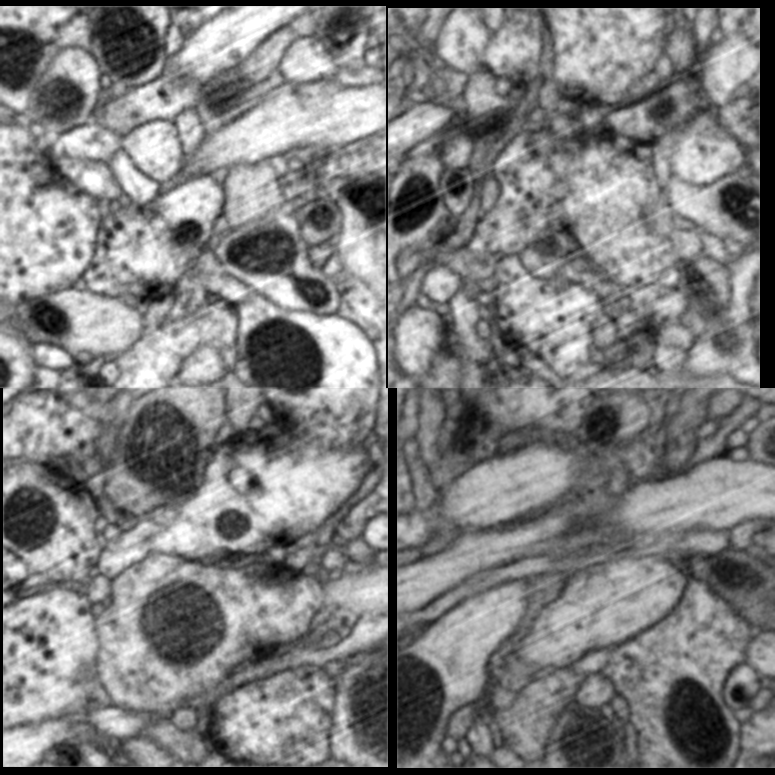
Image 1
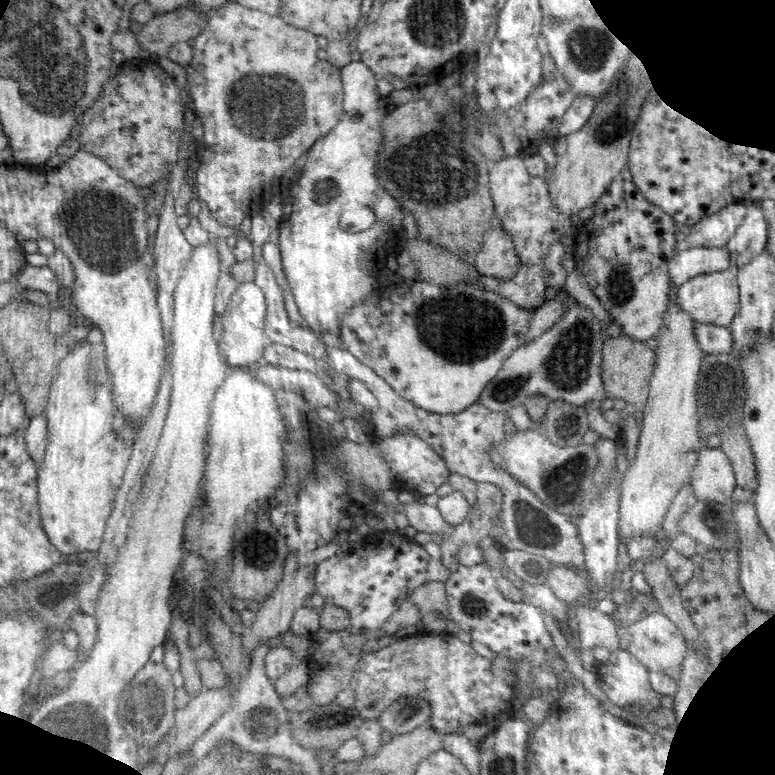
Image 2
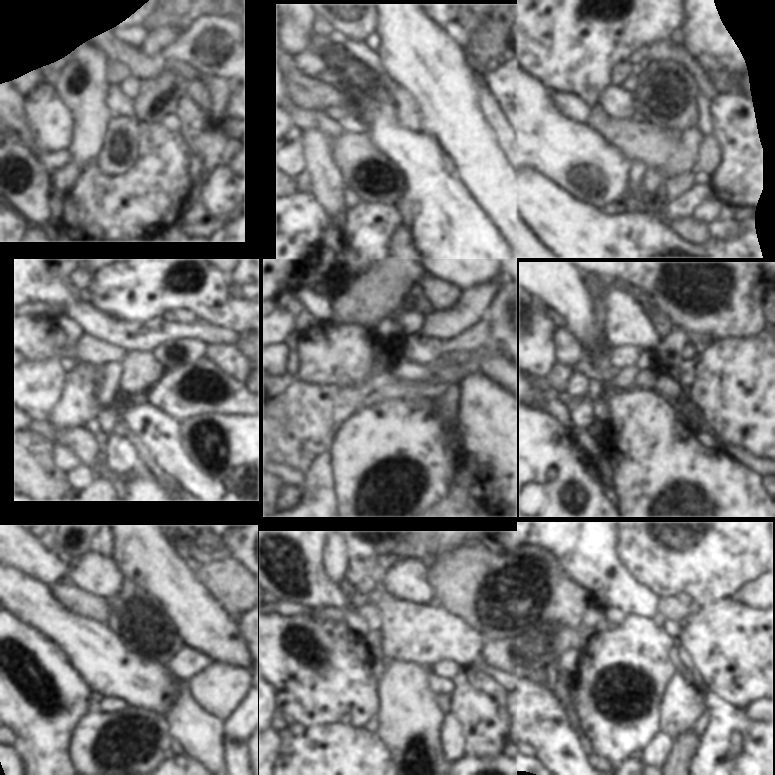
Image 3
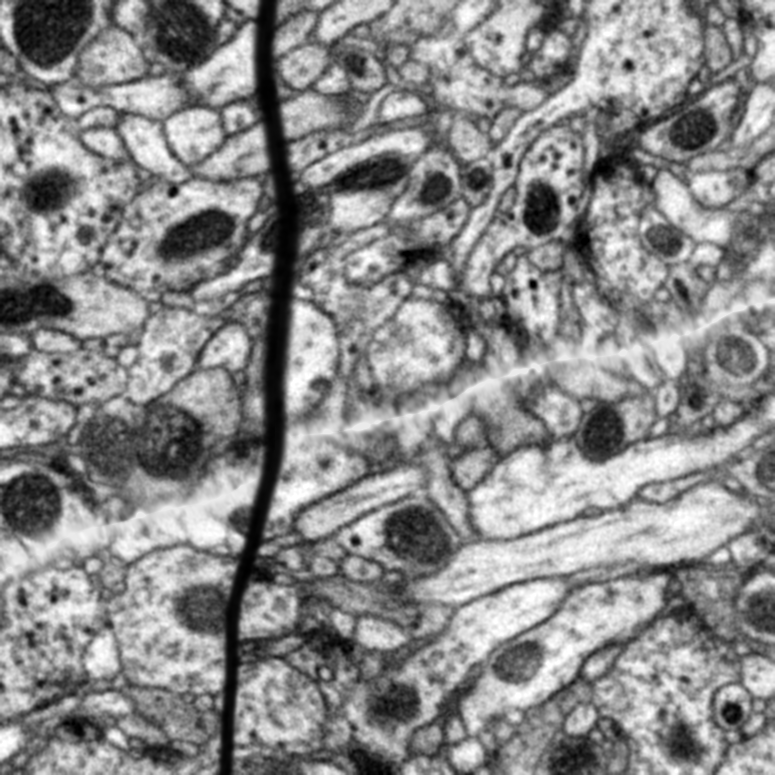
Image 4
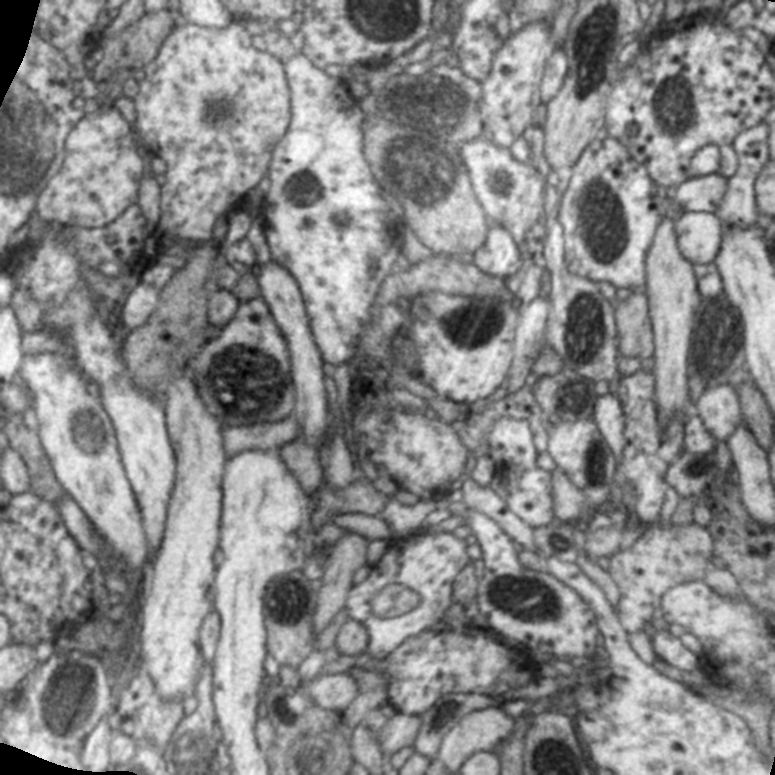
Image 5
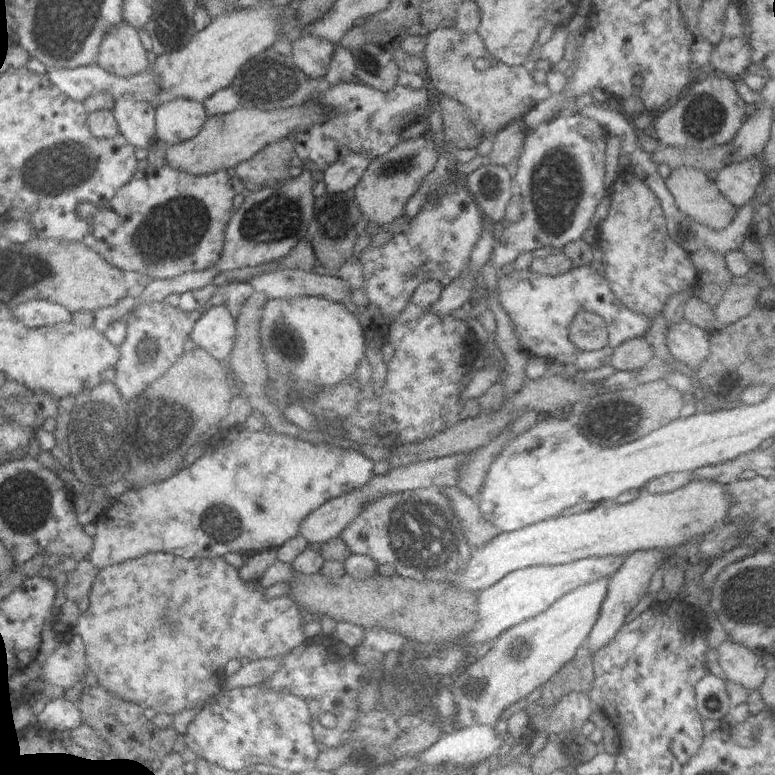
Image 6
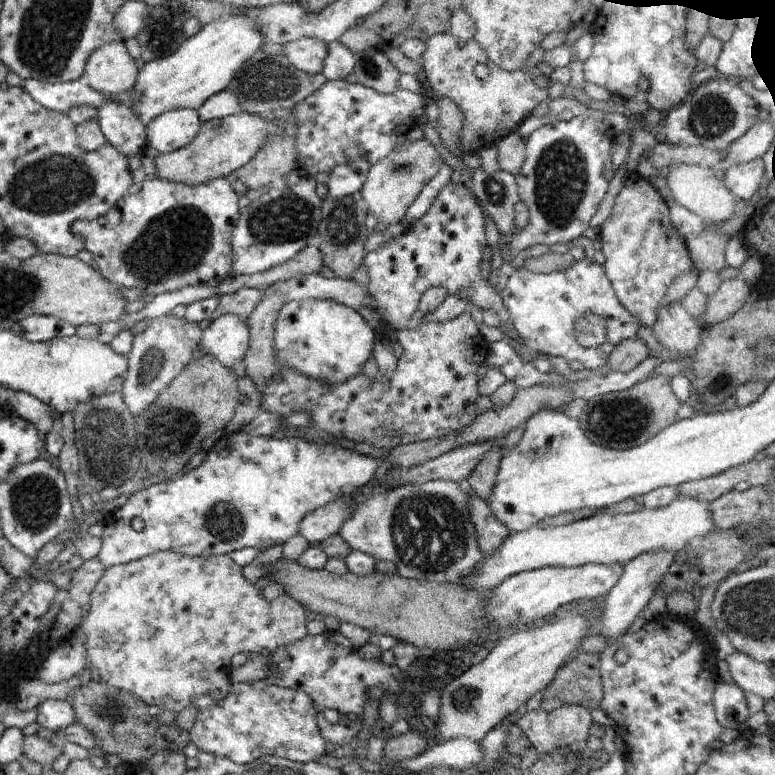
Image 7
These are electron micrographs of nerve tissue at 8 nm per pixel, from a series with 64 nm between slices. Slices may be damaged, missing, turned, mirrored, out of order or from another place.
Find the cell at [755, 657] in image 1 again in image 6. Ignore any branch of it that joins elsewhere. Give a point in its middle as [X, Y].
[740, 664]

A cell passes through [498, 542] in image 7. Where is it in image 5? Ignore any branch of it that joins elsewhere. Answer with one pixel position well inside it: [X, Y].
[267, 437]

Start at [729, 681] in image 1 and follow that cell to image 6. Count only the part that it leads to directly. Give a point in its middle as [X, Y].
[713, 702]

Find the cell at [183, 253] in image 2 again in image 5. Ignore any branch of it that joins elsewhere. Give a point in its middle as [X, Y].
[140, 303]

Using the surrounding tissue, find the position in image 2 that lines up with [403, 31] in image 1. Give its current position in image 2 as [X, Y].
[691, 594]

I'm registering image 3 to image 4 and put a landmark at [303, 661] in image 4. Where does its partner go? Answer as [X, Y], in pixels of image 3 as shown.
[686, 372]

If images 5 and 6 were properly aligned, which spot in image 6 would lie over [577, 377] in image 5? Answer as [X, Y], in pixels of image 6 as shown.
[313, 219]

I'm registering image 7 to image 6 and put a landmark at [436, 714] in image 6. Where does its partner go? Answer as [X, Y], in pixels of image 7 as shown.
[427, 721]

